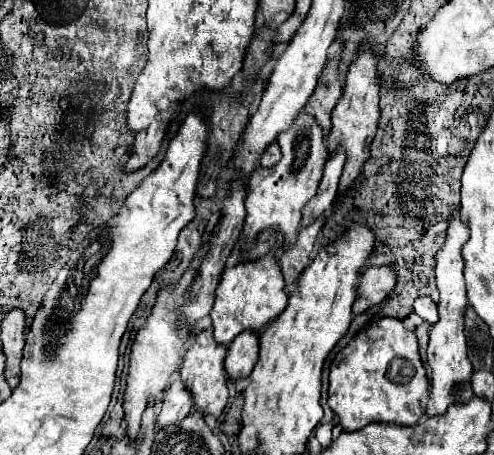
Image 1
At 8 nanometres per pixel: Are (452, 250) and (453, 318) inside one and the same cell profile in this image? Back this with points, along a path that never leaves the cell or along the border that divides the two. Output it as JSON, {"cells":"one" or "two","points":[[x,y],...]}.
{"cells":"one","points":[[446,262],[454,298]]}

